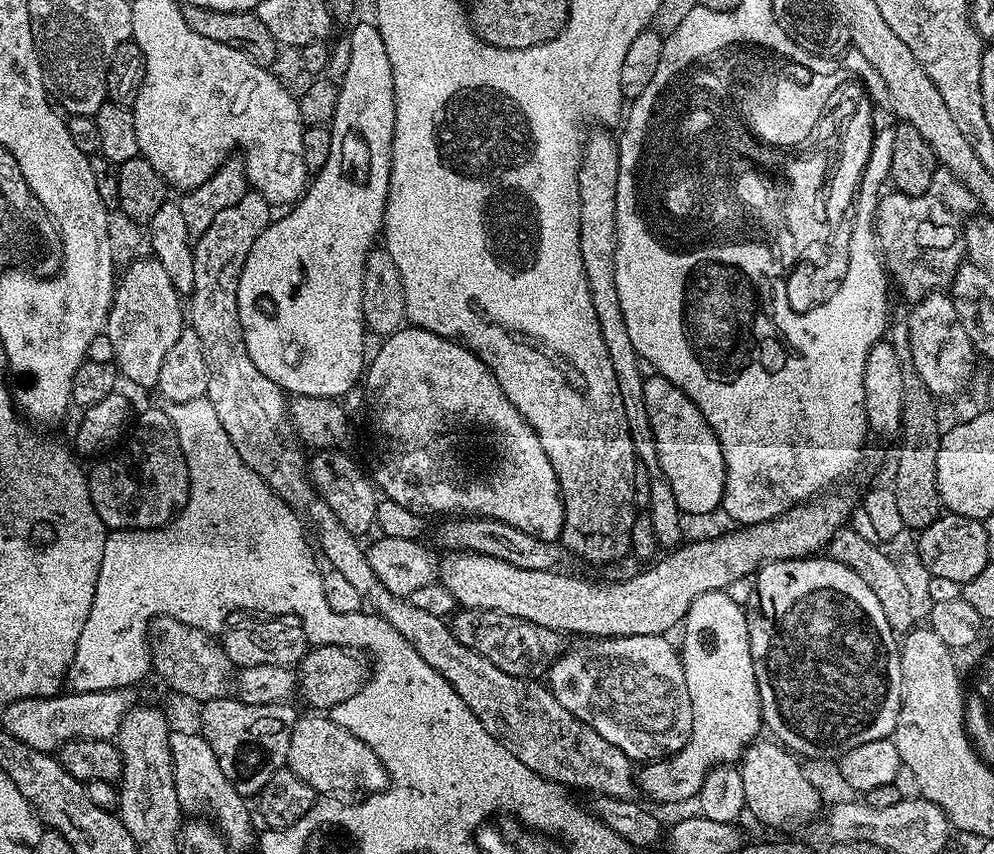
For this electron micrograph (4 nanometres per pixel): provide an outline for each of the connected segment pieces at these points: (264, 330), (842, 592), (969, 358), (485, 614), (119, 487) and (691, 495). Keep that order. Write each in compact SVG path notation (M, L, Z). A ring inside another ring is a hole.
M375 23L351 25L352 33L348 36L348 65L344 68L344 77L338 80L340 93L338 106L334 110L334 118L330 125L330 158L326 158L326 166L311 177L304 189L304 196L295 205L287 209L285 216L277 215L254 238L254 246L250 246L250 254L246 254L246 266L242 266L242 274L238 278L238 318L242 322L242 334L246 342L246 350L253 360L254 366L270 378L285 393L293 397L309 396L310 398L326 398L336 400L344 398L352 387L361 383L366 371L366 352L364 356L364 315L362 314L362 278L366 270L366 258L373 248L377 247L384 227L384 211L388 205L388 187L390 186L390 170L392 169L392 139L394 138L394 74L390 70L390 58L386 58L386 42L382 42L382 34Z
M824 554L811 555L805 559L794 560L776 560L770 561L755 573L755 595L754 595L754 607L760 612L754 612L754 610L748 612L748 633L750 634L750 654L754 658L754 674L756 675L756 681L758 682L758 694L760 695L760 715L762 717L762 724L765 729L768 728L773 732L771 735L775 737L777 741L783 747L787 748L789 752L795 754L797 757L805 758L809 756L812 760L832 760L835 761L837 757L845 752L849 752L854 746L862 746L862 742L878 742L879 740L889 739L895 733L896 723L898 722L898 714L900 713L900 703L902 702L902 666L900 665L900 645L898 643L897 633L892 631L890 622L886 622L886 613L882 611L882 602L878 602L878 597L875 596L874 590L870 590L870 586L866 586L866 582L858 574L854 574L854 570L850 570L850 566L846 566L842 562L833 560Z
M937 290L929 296L923 296L911 305L912 313L906 316L908 321L908 337L910 338L910 350L912 358L911 367L916 367L919 383L926 386L933 397L956 396L972 380L972 362L978 358L978 353L973 348L962 322L958 318L958 310L954 310L954 302L947 291Z
M460 608L451 617L450 627L462 646L474 650L474 654L482 654L482 658L494 662L498 670L506 670L506 674L521 678L532 674L535 668L551 668L566 648L565 637L561 633L539 628L534 622L526 622L522 618L514 618L514 614L502 614L498 610Z
M163 407L148 408L139 416L140 413L131 425L130 435L123 441L124 449L117 456L94 465L92 472L90 468L87 473L92 505L94 510L98 510L98 518L102 518L104 527L109 530L162 528L188 502L188 467L182 446L178 446L178 434L174 434L174 422L170 422Z
M649 375L644 382L646 390L646 414L650 414L650 427L654 429L654 446L658 446L658 472L666 482L670 482L670 490L674 490L674 502L678 502L681 513L692 516L708 516L719 509L724 502L724 483L726 482L726 466L722 458L722 446L706 418L702 418L702 410L674 386L665 376Z

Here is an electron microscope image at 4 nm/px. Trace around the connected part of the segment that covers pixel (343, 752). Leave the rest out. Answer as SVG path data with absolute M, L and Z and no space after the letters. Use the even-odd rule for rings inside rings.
M324 714L301 715L290 734L290 754L287 767L302 782L306 782L317 794L344 794L340 792L360 792L375 794L388 786L388 772L382 766L378 754L366 746L354 734Z

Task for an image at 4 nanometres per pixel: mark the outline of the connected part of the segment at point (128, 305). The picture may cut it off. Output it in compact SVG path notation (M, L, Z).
M141 257L130 262L117 281L104 335L110 338L114 362L121 374L136 386L155 387L166 353L184 327L182 298L170 281L170 276L153 257Z

